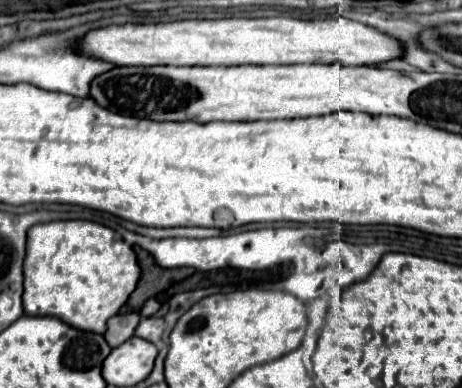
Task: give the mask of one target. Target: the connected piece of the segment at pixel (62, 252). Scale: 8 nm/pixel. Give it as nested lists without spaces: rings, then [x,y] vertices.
[[[75,219],[37,223],[29,229],[23,275],[23,309],[27,315],[51,315],[75,329],[105,333],[107,319],[135,291],[141,269],[131,245],[117,231]]]

